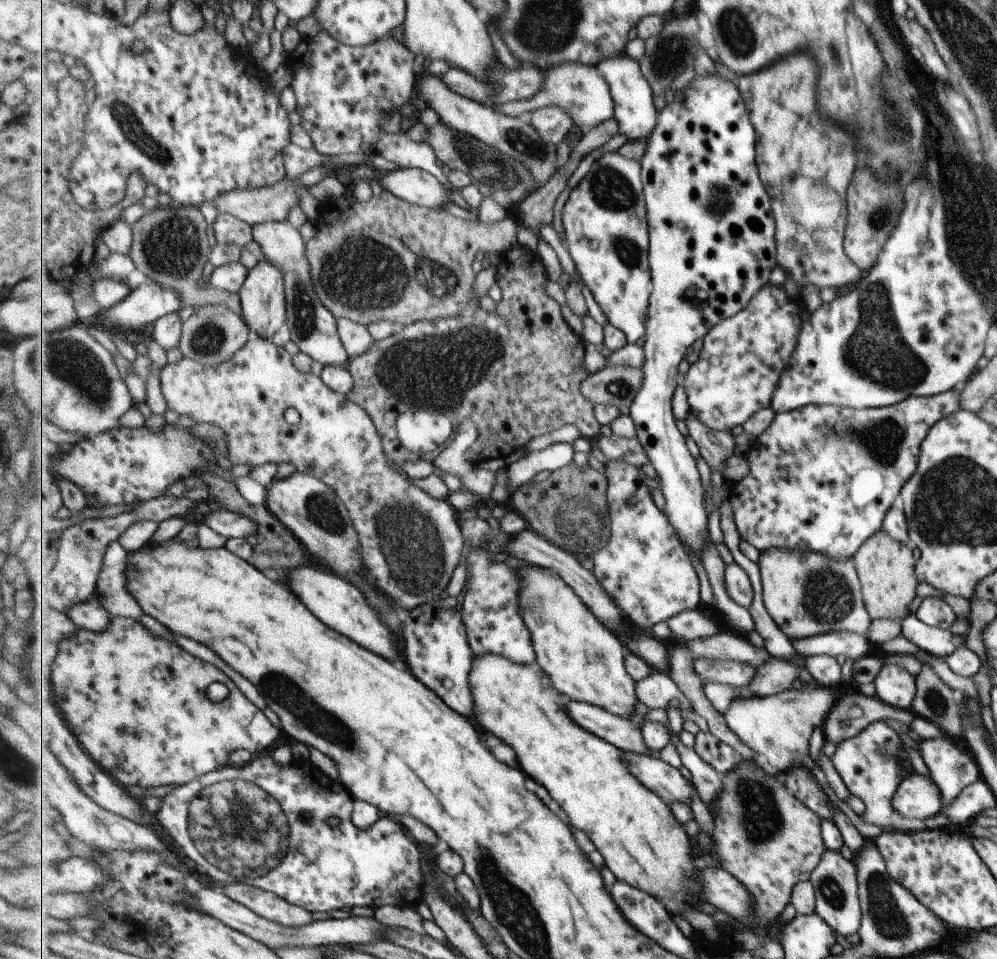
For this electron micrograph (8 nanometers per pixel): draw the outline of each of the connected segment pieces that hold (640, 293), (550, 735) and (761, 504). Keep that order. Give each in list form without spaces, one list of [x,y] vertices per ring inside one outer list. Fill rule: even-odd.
[[[619,152],[603,155],[591,165],[589,172],[570,192],[562,210],[562,225],[566,234],[566,250],[608,324],[619,328],[627,336],[627,343],[639,342],[646,336],[650,297],[654,292],[650,268],[650,229],[641,162],[622,156]]]
[[[487,656],[487,660],[475,658],[475,676],[471,676],[471,684],[475,684],[475,700],[479,700],[479,724],[515,748],[521,768],[527,774],[537,776],[547,786],[551,796],[563,806],[577,828],[589,832],[617,878],[663,900],[671,912],[681,912],[687,900],[695,900],[701,888],[693,878],[695,866],[689,856],[691,848],[694,848],[693,842],[675,819],[669,804],[627,770],[626,761],[624,758],[621,760],[623,751],[583,730],[567,716],[563,702],[571,700],[565,700],[555,690],[555,684],[551,684],[546,675],[543,676],[537,662],[523,668],[501,656]]]
[[[949,390],[929,397],[909,396],[903,401],[889,407],[870,407],[863,409],[851,409],[834,405],[807,405],[805,407],[787,412],[777,413],[771,427],[759,437],[754,438],[750,450],[745,459],[749,465],[749,475],[743,480],[732,483],[728,494],[735,524],[742,540],[747,541],[760,553],[780,549],[792,552],[816,553],[825,556],[834,563],[847,561],[861,547],[862,543],[882,528],[885,514],[891,508],[895,496],[901,491],[903,484],[916,470],[917,458],[922,439],[929,428],[945,416],[950,416],[958,410],[958,392]]]

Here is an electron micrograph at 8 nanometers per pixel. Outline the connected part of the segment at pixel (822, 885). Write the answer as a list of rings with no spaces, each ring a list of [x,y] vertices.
[[[827,850],[822,853],[818,867],[814,869],[808,882],[814,891],[814,915],[843,937],[858,933],[862,913],[854,864],[850,860],[844,860],[839,852]]]

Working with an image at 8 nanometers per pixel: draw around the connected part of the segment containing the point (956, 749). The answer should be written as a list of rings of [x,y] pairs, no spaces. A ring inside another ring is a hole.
[[[940,737],[933,739],[923,739],[919,743],[919,755],[925,763],[927,770],[930,774],[930,780],[934,783],[934,786],[939,790],[940,803],[942,808],[935,816],[931,816],[931,819],[926,819],[924,826],[926,830],[937,830],[937,828],[949,828],[948,819],[944,816],[944,808],[949,805],[960,794],[960,791],[969,784],[976,782],[981,778],[978,766],[973,760],[970,752],[967,748],[963,748],[960,744],[957,744],[949,738]]]

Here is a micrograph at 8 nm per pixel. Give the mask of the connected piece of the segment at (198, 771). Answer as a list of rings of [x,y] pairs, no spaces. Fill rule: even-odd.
[[[115,617],[112,618],[114,622],[111,627],[103,633],[95,633],[89,630],[79,629],[78,632],[68,640],[61,641],[53,649],[45,653],[46,662],[34,662],[33,665],[41,668],[43,671],[48,671],[49,666],[53,668],[51,670],[53,684],[55,684],[55,694],[57,694],[57,704],[63,708],[69,724],[71,724],[71,731],[74,735],[79,736],[79,741],[82,743],[84,749],[88,754],[96,760],[106,772],[109,772],[117,781],[123,786],[142,786],[142,787],[158,787],[164,788],[169,785],[181,785],[188,784],[193,780],[202,778],[208,773],[214,772],[219,768],[224,768],[230,765],[229,758],[231,758],[231,752],[233,750],[246,749],[253,755],[261,754],[261,752],[271,751],[276,746],[281,744],[285,738],[283,730],[273,726],[271,720],[263,714],[263,710],[259,709],[257,705],[251,702],[250,698],[245,696],[243,692],[238,688],[238,685],[225,674],[221,672],[219,668],[215,668],[213,664],[209,662],[203,662],[199,658],[195,658],[193,654],[185,652],[183,648],[175,642],[169,642],[161,636],[155,635],[145,624],[128,617]],[[214,682],[222,683],[230,690],[228,697],[222,702],[213,704],[209,698],[207,698],[207,688]]]

